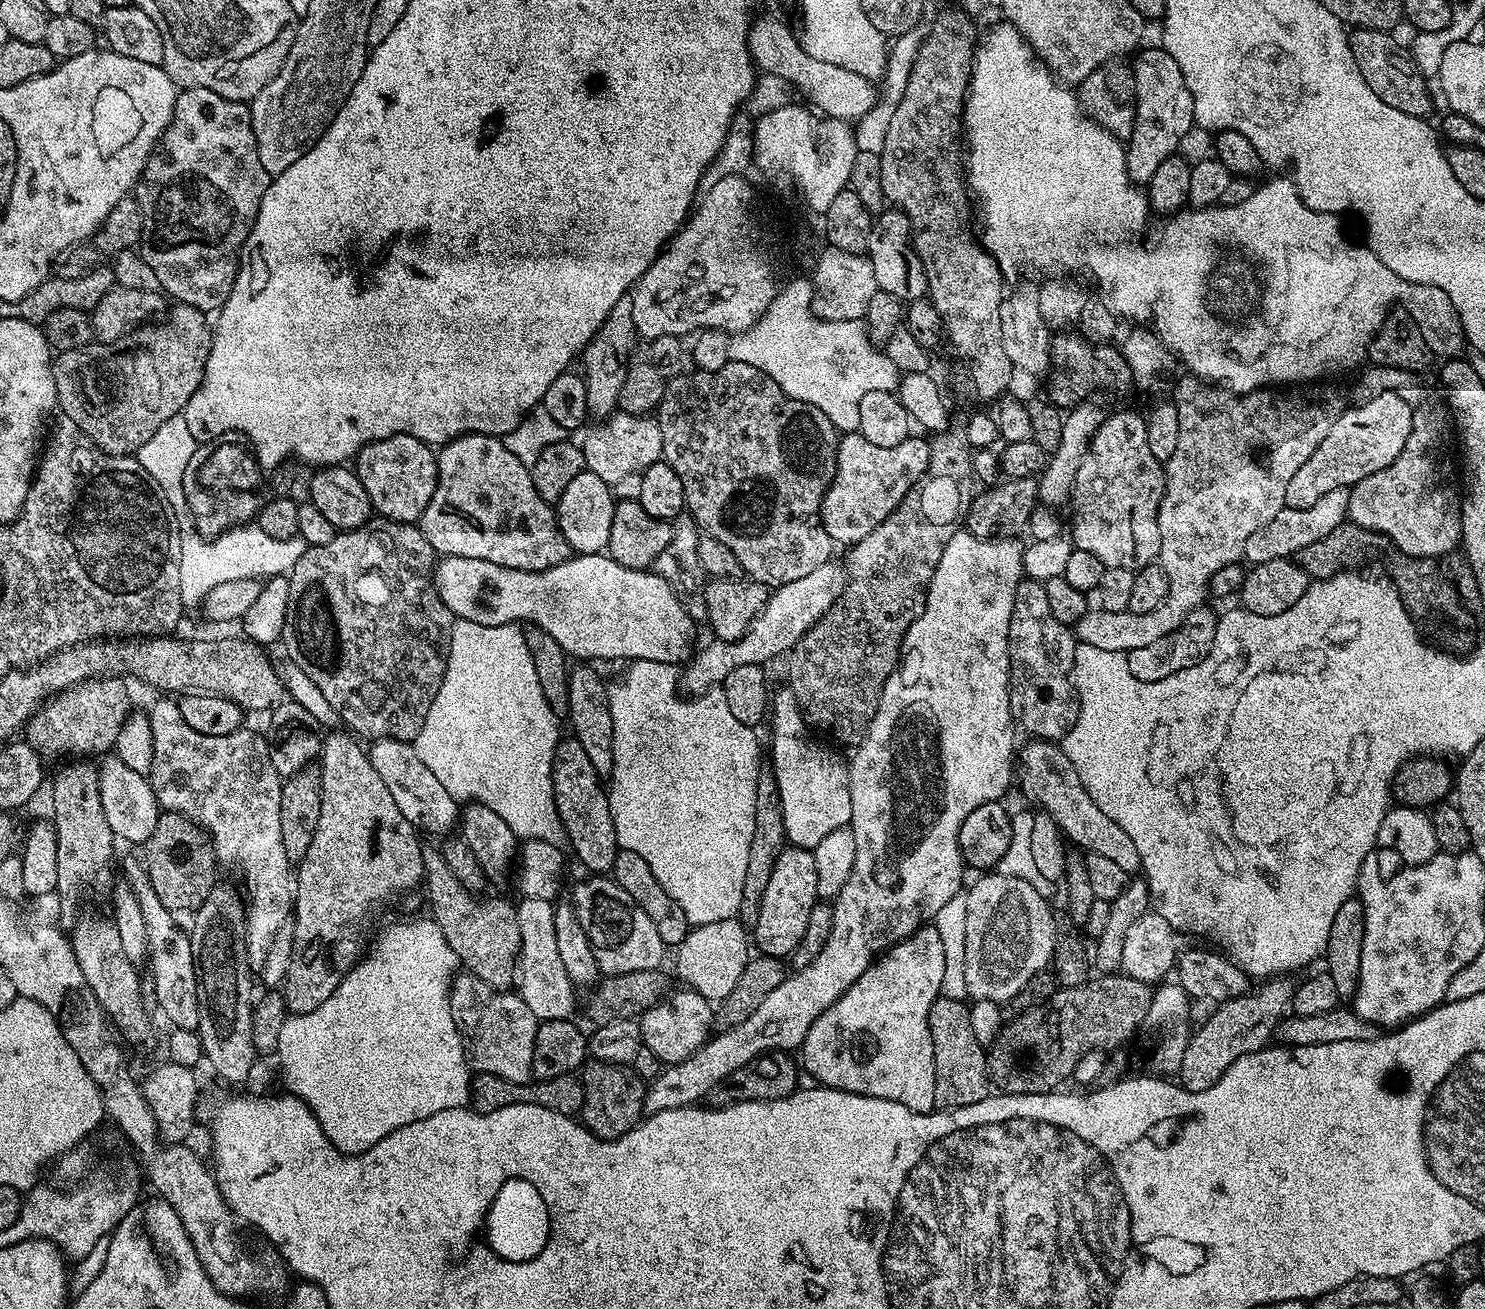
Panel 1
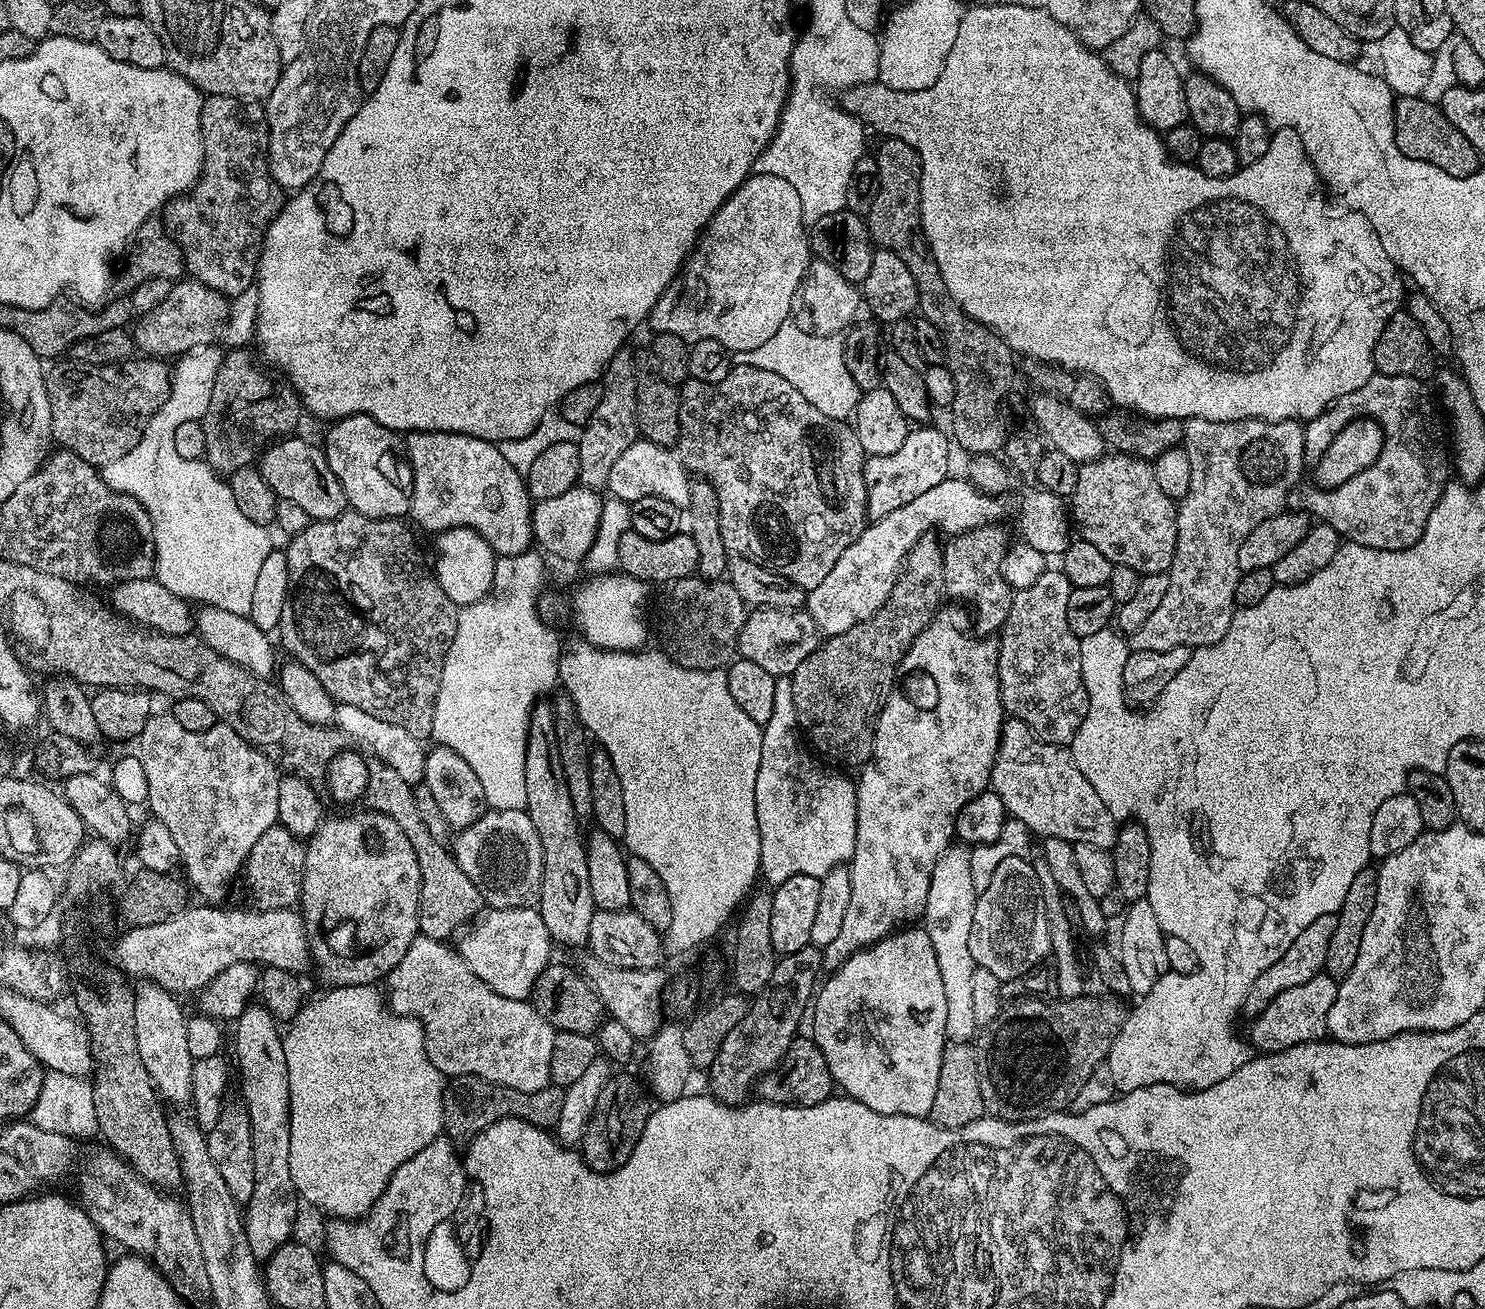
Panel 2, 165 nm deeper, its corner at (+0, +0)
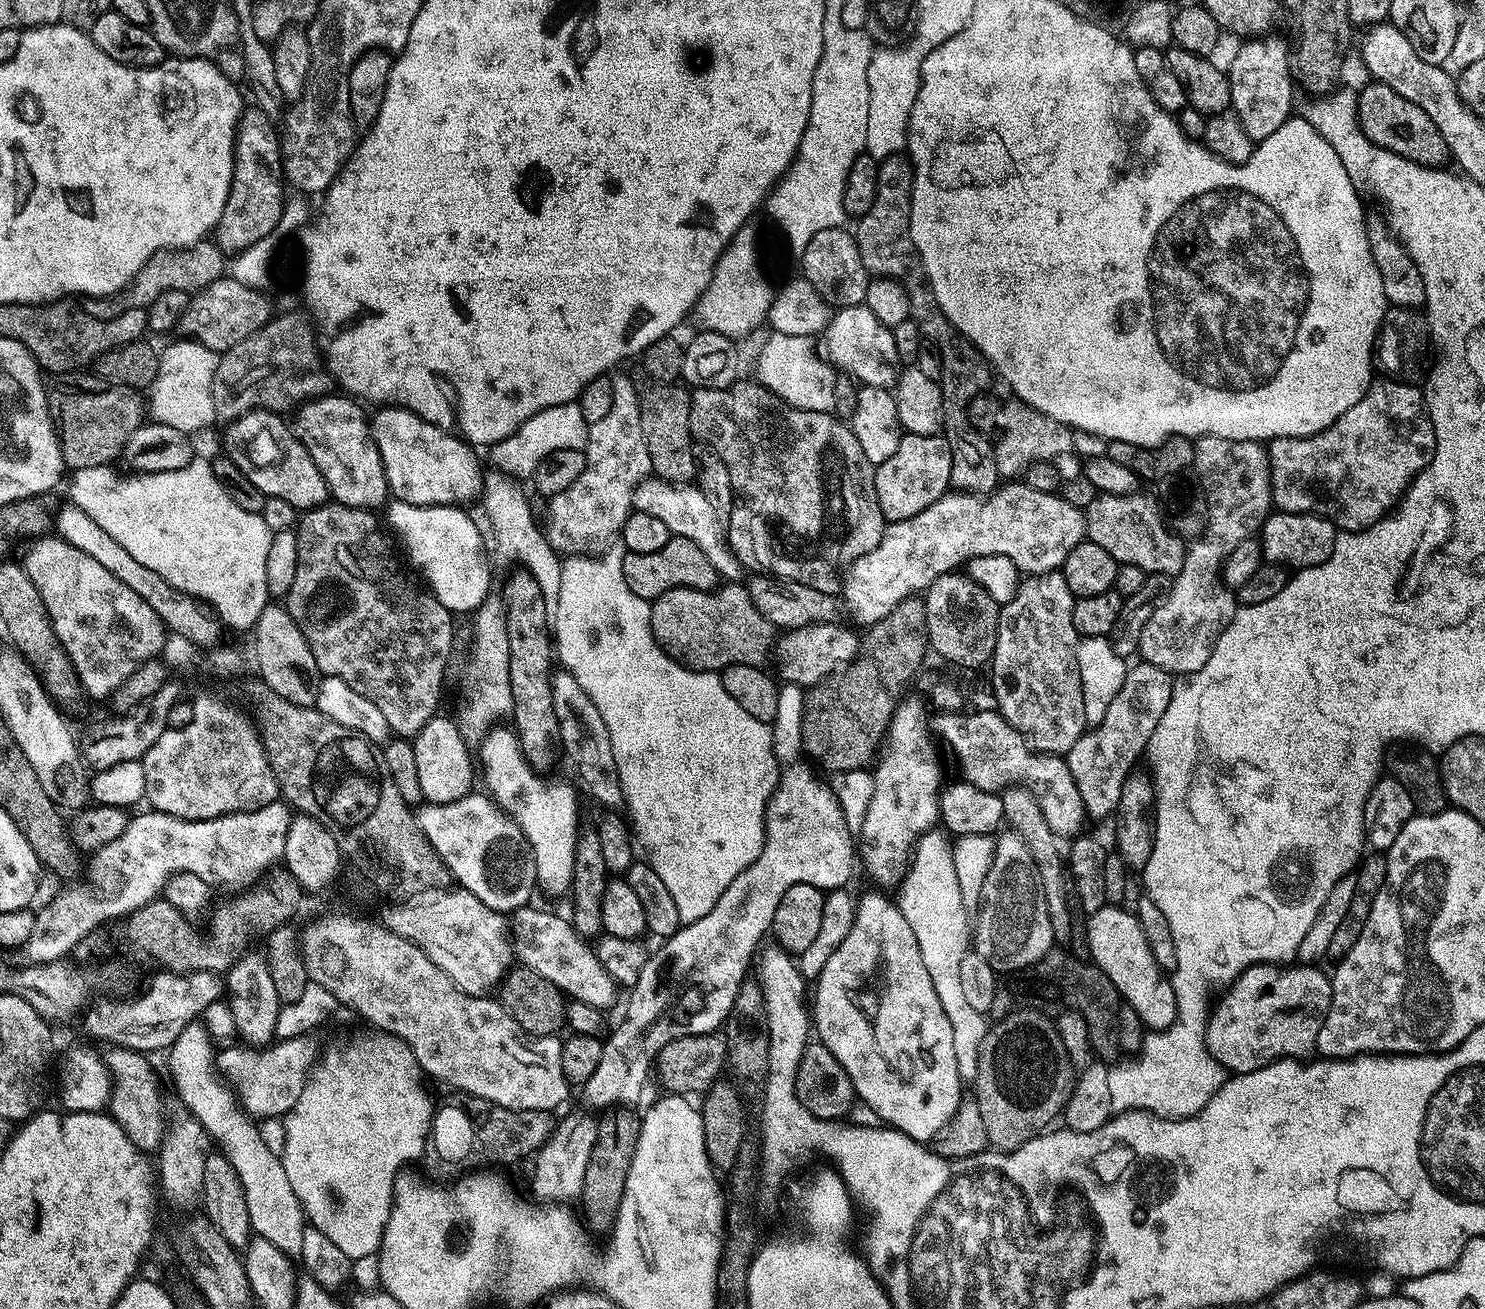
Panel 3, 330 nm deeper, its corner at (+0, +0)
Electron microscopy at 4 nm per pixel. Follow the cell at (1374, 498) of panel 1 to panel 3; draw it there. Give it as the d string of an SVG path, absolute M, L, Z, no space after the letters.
M1395 378L1377 379L1366 390L1366 394L1362 398L1358 398L1358 402L1354 402L1354 406L1350 406L1350 410L1346 410L1346 414L1342 414L1330 425L1326 430L1322 430L1313 436L1299 436L1298 438L1278 438L1277 440L1267 441L1266 451L1268 454L1268 470L1270 478L1270 486L1272 487L1273 505L1281 512L1314 512L1318 516L1326 516L1337 529L1346 532L1357 532L1363 528L1368 528L1374 522L1378 522L1382 517L1389 515L1400 503L1400 497L1404 491L1408 489L1408 485L1417 474L1423 470L1430 462L1430 458L1434 454L1434 446L1436 439L1434 438L1434 426L1432 425L1432 415L1428 412L1427 406L1424 404L1424 393L1419 387L1416 388L1415 383L1397 380Z

